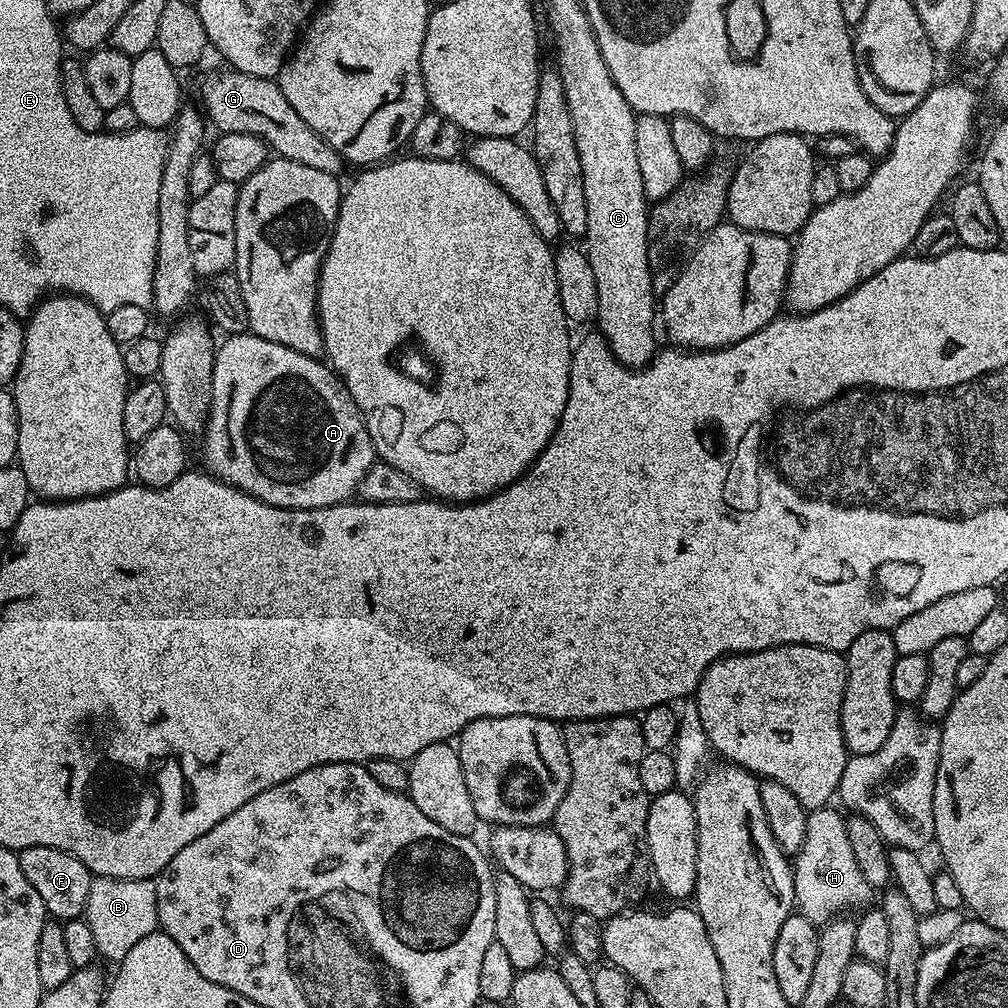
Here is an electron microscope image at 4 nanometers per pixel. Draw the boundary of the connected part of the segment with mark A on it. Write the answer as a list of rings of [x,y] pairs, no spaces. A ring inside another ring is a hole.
[[[232,334],[224,338],[224,341],[219,341],[212,379],[212,405],[208,411],[208,422],[202,433],[203,440],[205,464],[203,467],[211,475],[270,506],[279,508],[329,508],[332,504],[343,504],[351,497],[348,496],[351,492],[353,495],[359,489],[360,483],[378,460],[372,439],[364,425],[364,415],[360,413],[354,398],[346,390],[344,381],[323,359],[298,354],[298,350],[290,350],[278,342],[270,342],[266,338],[258,338],[251,334]]]

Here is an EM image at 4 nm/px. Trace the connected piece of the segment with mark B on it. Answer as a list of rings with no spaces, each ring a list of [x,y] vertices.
[[[109,876],[95,877],[90,886],[90,894],[86,894],[83,920],[90,926],[94,933],[97,953],[113,962],[119,962],[130,954],[130,950],[137,942],[142,942],[146,934],[157,931],[158,928],[158,902],[156,901],[156,881],[127,880],[126,878],[110,878]]]

